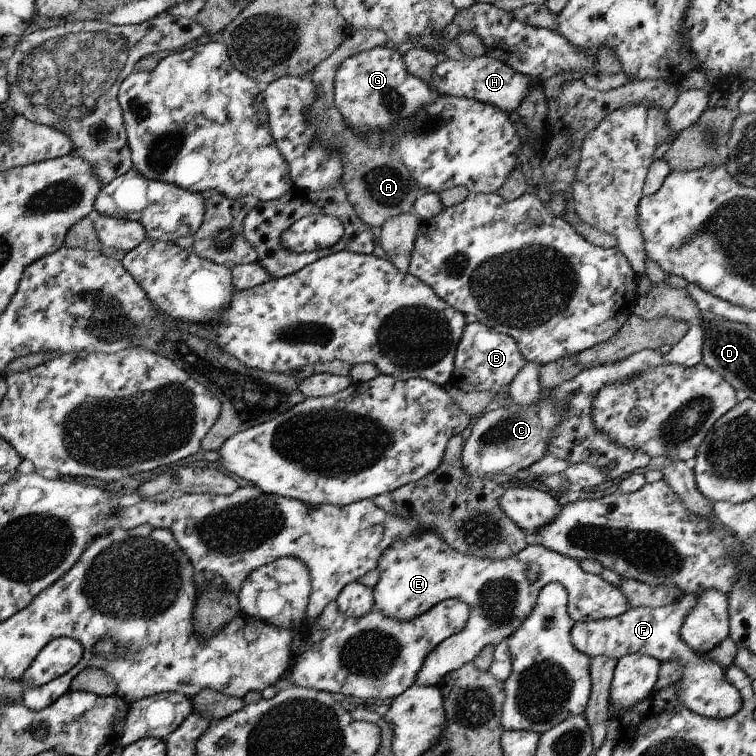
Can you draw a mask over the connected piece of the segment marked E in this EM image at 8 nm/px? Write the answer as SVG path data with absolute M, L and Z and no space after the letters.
M426 530L421 535L416 535L415 532L413 537L394 541L381 554L376 568L380 573L380 578L372 587L374 599L372 611L380 611L386 617L397 621L411 622L412 619L446 599L458 599L469 606L469 617L464 628L437 644L434 650L425 656L421 670L416 675L416 685L439 686L445 674L462 668L466 663L473 662L485 646L496 646L518 629L535 607L539 590L549 582L559 582L566 588L569 602L568 612L574 622L611 619L624 614L629 609L629 604L622 591L612 586L600 575L584 572L578 563L578 560L561 555L538 543L528 543L524 550L518 551L507 559L481 559L455 551L434 531Z

